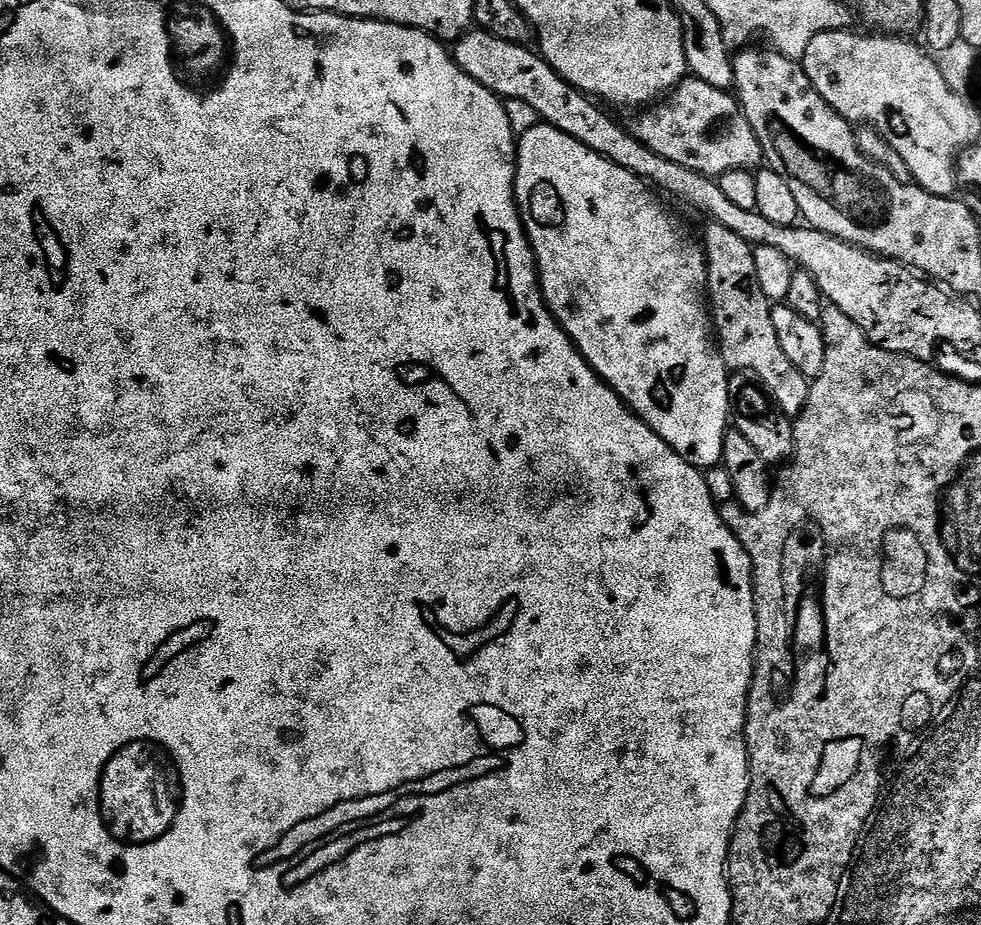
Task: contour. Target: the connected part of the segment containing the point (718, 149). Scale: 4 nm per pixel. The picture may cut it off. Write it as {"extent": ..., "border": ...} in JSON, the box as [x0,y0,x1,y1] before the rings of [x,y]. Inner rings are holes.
{"extent":[630,78,765,178],"border":[[[685,78],[663,98],[645,107],[639,116],[640,120],[630,124],[632,136],[641,140],[650,150],[654,150],[654,154],[662,154],[662,158],[670,162],[678,162],[678,166],[686,166],[686,170],[694,170],[701,172],[704,176],[719,178],[727,172],[756,170],[765,163],[762,146],[750,122],[744,117],[739,100],[731,91],[715,88],[695,78]]]}

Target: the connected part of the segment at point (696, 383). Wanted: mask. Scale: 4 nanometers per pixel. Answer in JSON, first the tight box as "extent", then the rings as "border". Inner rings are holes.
{"extent":[516,123,730,470],"border":[[[539,123],[534,126],[534,130],[526,130],[526,134],[519,137],[518,147],[516,150],[516,206],[520,210],[520,220],[524,224],[524,233],[528,236],[528,241],[532,243],[532,252],[536,255],[536,271],[540,282],[540,293],[544,296],[544,303],[548,306],[548,311],[551,312],[560,327],[564,329],[564,333],[576,345],[576,349],[584,355],[584,361],[596,371],[600,379],[608,385],[609,388],[615,390],[616,395],[624,401],[627,407],[631,408],[644,423],[653,428],[662,439],[669,444],[679,454],[683,460],[693,464],[694,467],[701,470],[717,467],[724,459],[724,433],[730,428],[730,409],[728,407],[728,377],[730,369],[725,364],[724,359],[720,356],[720,349],[714,343],[713,337],[710,335],[710,312],[706,307],[706,289],[708,287],[708,262],[704,258],[703,247],[699,243],[696,244],[690,237],[684,233],[684,228],[680,225],[680,220],[676,216],[671,216],[664,209],[664,204],[659,200],[661,197],[645,181],[639,176],[634,175],[630,170],[622,170],[622,166],[614,166],[614,162],[610,162],[606,158],[602,158],[602,154],[598,154],[594,150],[590,150],[586,146],[582,146],[582,142],[578,142],[574,138],[570,138],[570,134],[566,134],[562,130],[558,130],[554,126],[546,123]]]}

